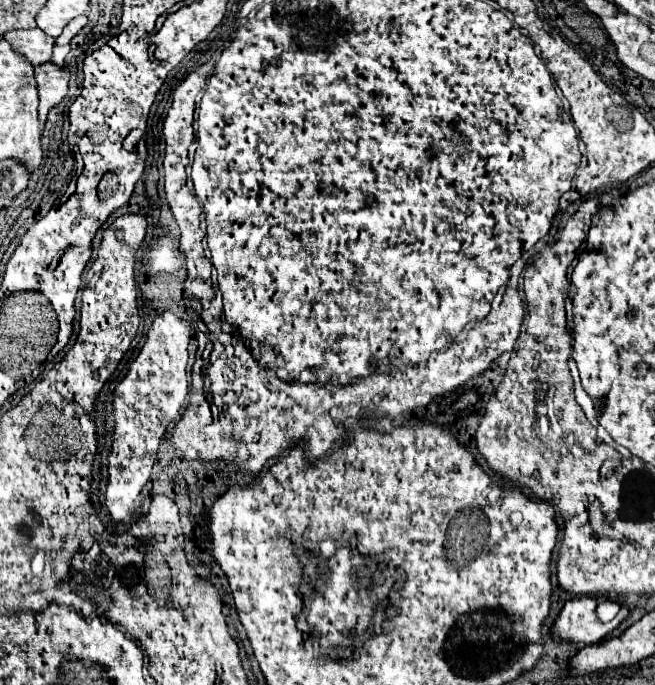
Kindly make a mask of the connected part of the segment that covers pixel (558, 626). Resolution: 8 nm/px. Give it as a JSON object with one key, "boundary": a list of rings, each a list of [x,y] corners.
{"boundary":[[[578,597],[568,601],[552,627],[554,639],[560,643],[570,641],[592,645],[602,641],[608,633],[612,633],[628,617],[630,611],[626,605],[622,605],[622,609],[612,621],[602,623],[596,615],[596,605],[600,601],[602,597]]]}

